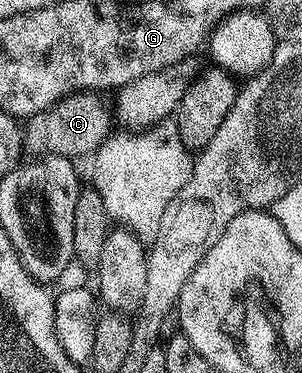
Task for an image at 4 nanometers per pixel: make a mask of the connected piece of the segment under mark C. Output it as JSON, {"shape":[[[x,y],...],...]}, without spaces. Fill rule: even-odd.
{"shape":[[[77,93],[67,95],[54,105],[29,115],[22,127],[24,151],[32,157],[58,156],[70,160],[79,160],[79,155],[91,157],[97,154],[100,146],[108,139],[114,121],[110,116],[110,107],[103,103],[96,93]]]}

